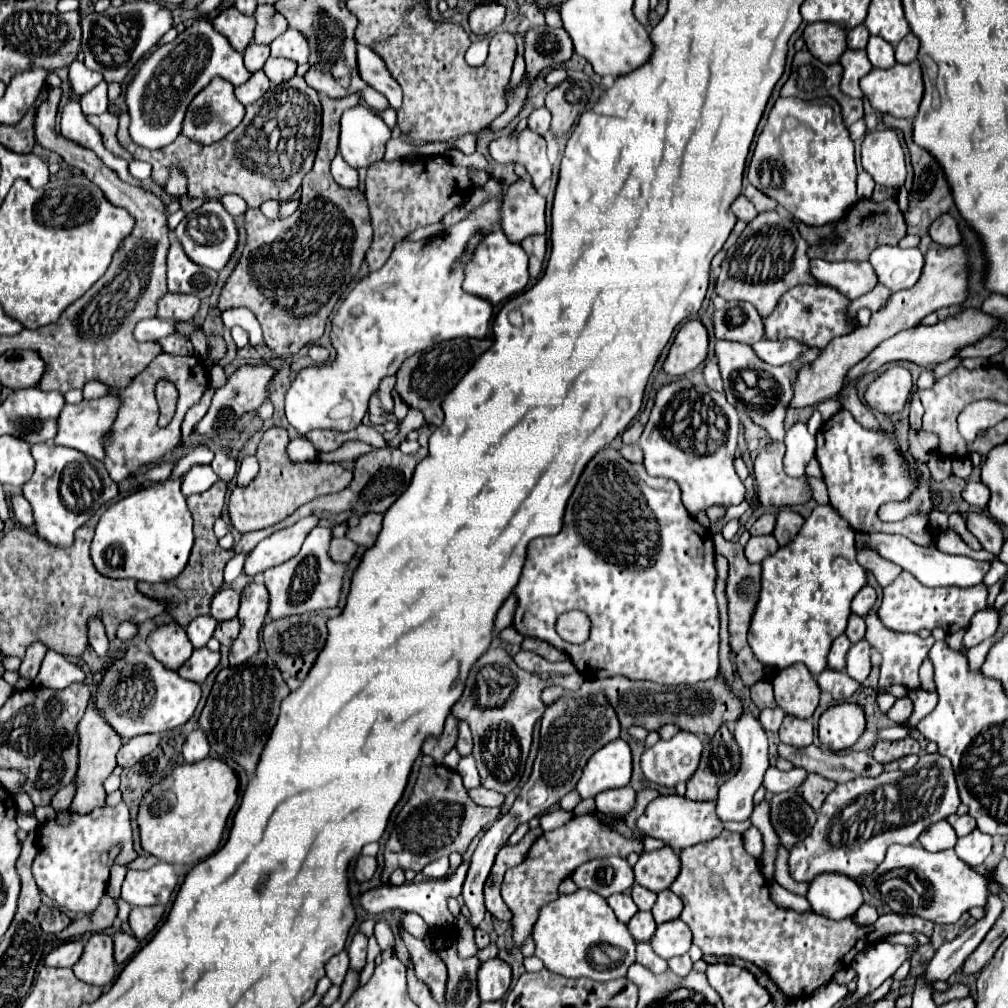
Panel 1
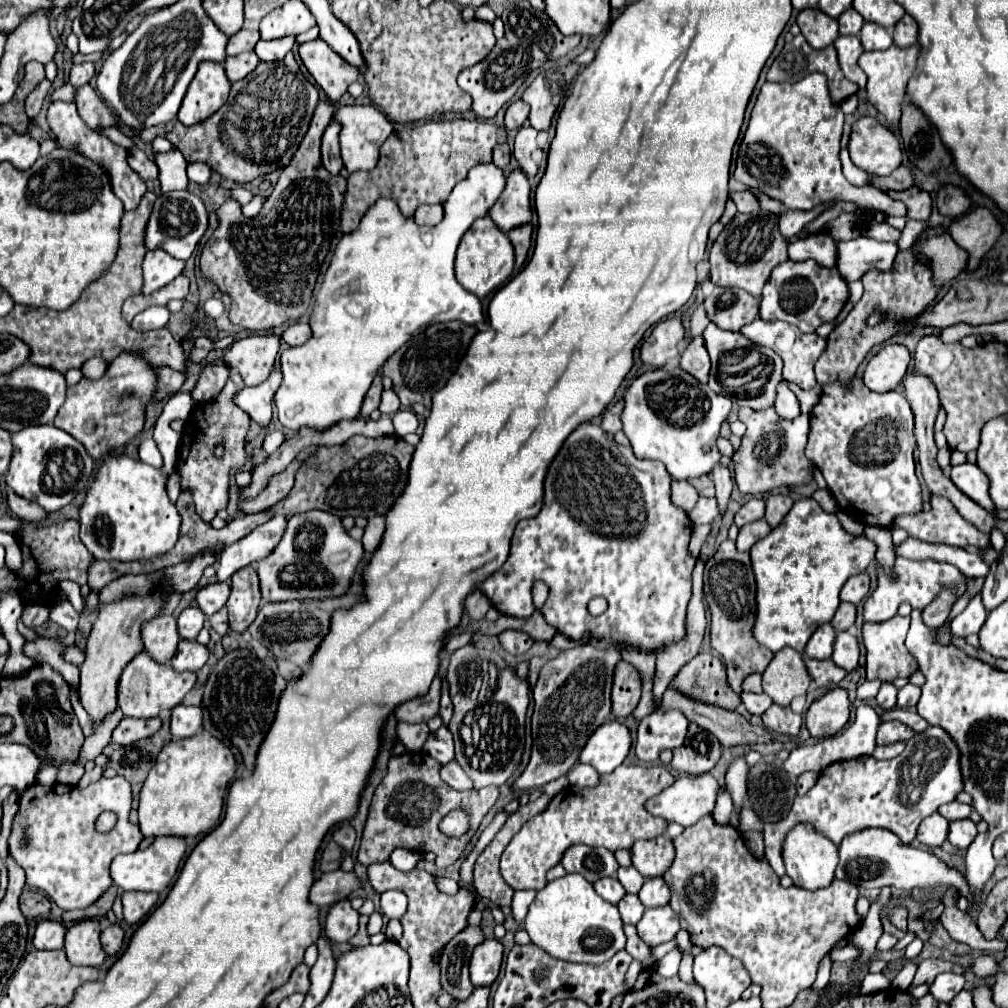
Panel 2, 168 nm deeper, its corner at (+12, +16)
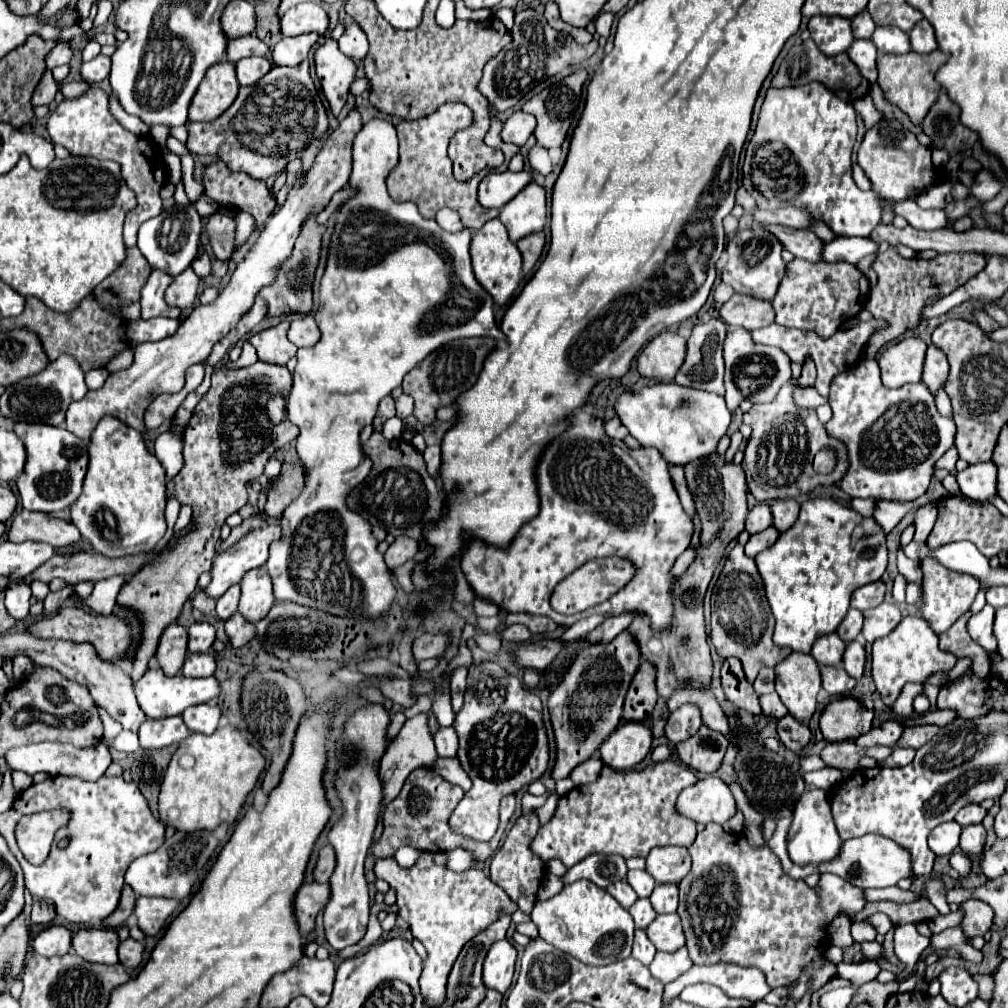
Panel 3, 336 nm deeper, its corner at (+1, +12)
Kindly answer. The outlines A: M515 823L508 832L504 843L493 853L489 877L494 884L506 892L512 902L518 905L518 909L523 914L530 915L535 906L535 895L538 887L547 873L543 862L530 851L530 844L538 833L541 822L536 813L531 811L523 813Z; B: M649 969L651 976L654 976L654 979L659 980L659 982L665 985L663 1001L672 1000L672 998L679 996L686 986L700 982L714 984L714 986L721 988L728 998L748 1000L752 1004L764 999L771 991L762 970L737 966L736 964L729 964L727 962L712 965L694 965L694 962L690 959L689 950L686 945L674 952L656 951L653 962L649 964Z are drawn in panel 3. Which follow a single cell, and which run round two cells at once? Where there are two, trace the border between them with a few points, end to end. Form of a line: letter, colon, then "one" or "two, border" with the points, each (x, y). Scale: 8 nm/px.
A: one
B: two, border (694, 965), (679, 976), (665, 985)

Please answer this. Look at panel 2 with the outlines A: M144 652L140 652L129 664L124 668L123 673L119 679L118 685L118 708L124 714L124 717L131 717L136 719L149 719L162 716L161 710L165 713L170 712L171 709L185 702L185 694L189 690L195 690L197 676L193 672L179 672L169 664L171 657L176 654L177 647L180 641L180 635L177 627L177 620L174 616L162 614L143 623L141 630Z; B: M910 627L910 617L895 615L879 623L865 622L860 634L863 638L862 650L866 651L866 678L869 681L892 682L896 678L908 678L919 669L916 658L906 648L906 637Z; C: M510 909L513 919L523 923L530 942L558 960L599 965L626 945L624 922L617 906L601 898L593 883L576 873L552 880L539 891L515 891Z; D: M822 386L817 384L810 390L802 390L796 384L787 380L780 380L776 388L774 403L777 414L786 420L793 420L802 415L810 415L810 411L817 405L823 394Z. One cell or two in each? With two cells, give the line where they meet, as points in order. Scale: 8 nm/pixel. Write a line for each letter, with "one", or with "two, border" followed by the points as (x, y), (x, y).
A: two, border (144, 651), (159, 663), (168, 664)
B: one
C: two, border (537, 891), (527, 908), (522, 922)
D: two, border (789, 382), (788, 387), (795, 394), (799, 402), (800, 413)

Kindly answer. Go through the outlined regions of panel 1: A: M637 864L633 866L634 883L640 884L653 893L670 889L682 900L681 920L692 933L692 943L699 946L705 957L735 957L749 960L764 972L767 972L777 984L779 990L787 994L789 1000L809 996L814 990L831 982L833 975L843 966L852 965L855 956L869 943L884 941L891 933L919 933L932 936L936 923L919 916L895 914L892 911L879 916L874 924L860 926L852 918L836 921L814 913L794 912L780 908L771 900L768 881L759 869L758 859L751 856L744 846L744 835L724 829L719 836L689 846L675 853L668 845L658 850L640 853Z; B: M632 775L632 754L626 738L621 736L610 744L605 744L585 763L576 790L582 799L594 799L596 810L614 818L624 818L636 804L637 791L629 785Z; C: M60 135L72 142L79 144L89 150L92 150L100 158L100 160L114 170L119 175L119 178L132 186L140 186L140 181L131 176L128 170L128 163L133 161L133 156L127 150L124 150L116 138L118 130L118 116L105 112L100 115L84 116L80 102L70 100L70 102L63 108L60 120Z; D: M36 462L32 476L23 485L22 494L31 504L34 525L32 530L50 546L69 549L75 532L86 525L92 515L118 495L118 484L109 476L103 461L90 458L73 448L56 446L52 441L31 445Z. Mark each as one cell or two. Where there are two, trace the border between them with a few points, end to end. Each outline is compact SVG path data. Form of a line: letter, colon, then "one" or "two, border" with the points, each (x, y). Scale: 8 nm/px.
A: two, border (678, 853), (680, 870), (670, 884), (670, 888)
B: two, border (628, 785), (605, 789), (594, 799)
C: two, border (87, 117), (86, 119), (100, 134), (103, 145), (127, 163)
D: one

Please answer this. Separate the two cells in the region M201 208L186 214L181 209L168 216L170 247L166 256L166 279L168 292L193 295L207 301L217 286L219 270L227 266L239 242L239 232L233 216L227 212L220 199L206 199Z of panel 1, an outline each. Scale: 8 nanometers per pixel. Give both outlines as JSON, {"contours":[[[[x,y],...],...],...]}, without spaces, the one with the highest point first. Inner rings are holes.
{"contours":[[[[206,199],[204,203],[201,208],[185,215],[185,219],[175,229],[175,234],[193,263],[219,271],[231,260],[239,242],[239,232],[233,216],[227,212],[220,199]]],[[[181,209],[168,216],[170,247],[166,256],[166,279],[168,292],[193,295],[207,301],[217,286],[218,271],[198,266],[183,251],[175,234],[179,223],[185,219]]]]}

